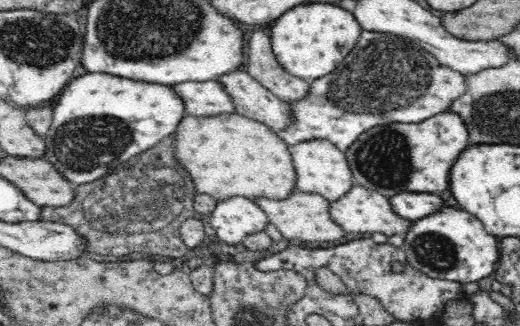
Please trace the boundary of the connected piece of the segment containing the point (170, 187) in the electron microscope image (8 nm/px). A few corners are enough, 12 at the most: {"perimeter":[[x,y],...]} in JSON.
{"perimeter":[[176,134],[41,221],[101,256],[184,262],[197,215]]}

